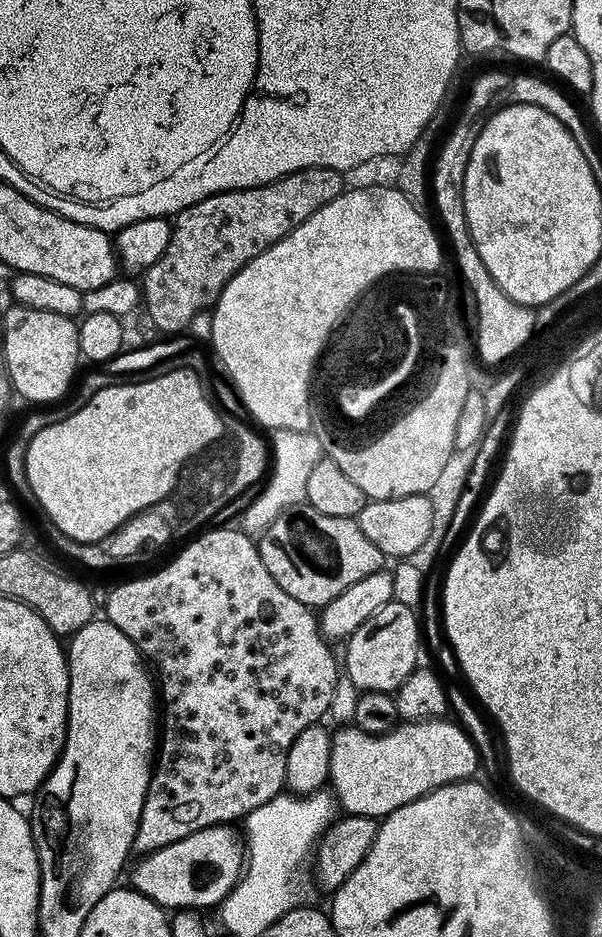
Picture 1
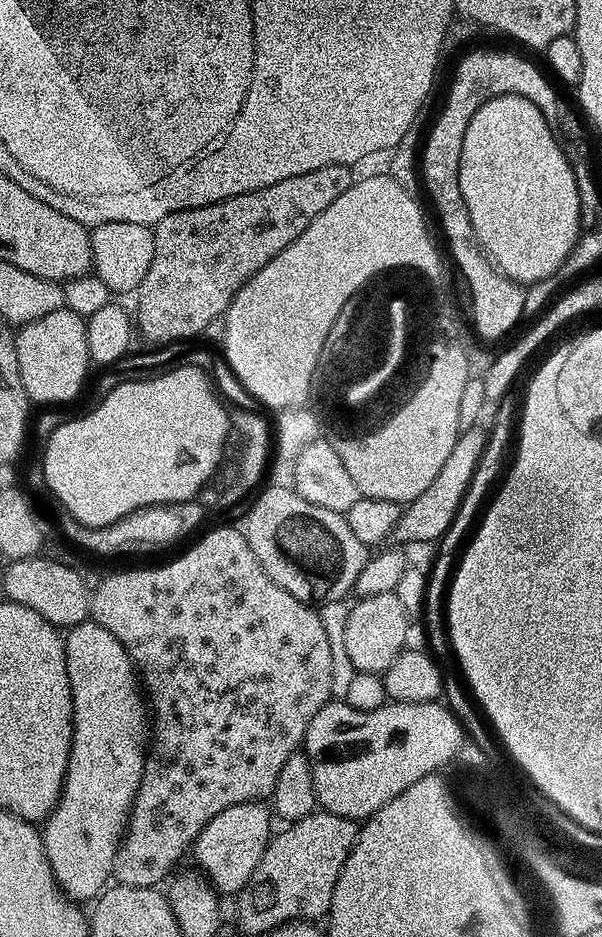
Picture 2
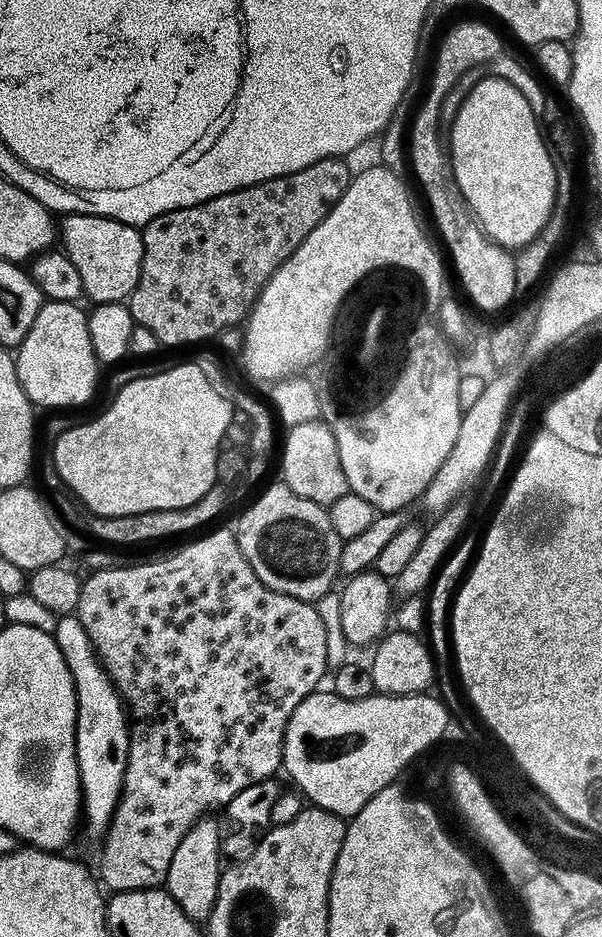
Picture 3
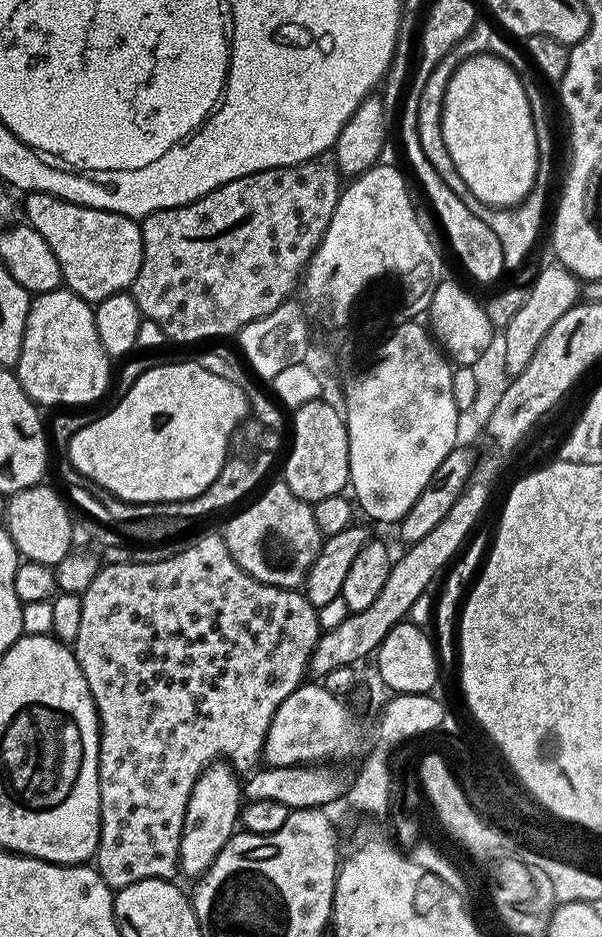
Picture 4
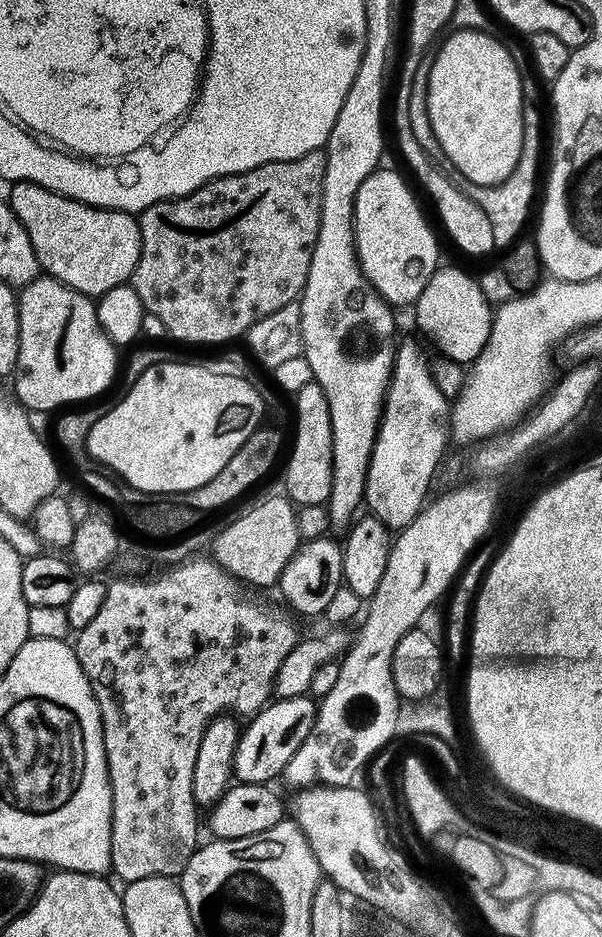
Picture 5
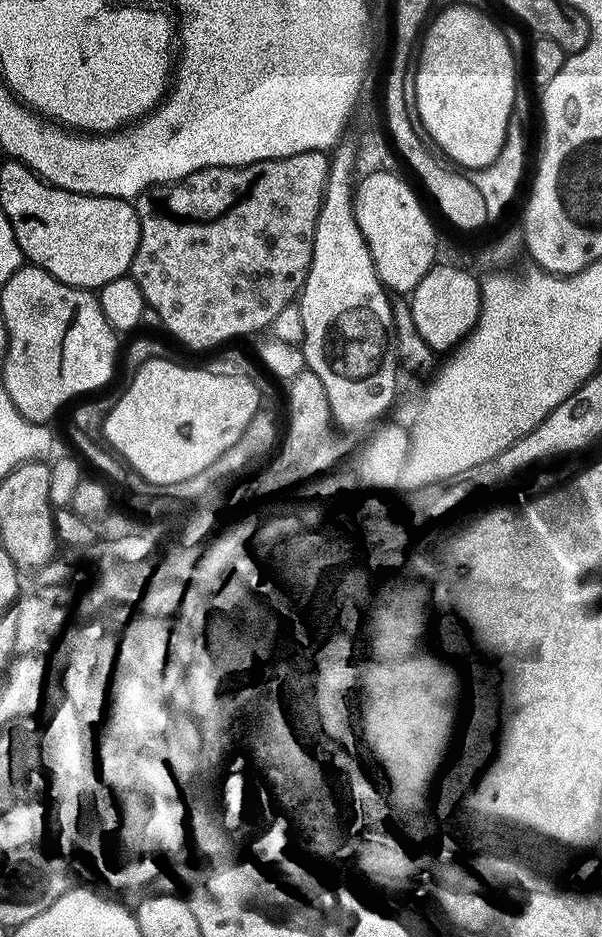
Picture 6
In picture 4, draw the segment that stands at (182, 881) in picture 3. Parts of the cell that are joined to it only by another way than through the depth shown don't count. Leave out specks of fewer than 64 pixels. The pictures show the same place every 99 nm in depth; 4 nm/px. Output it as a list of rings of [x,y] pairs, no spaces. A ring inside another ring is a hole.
[[[213,762],[205,768],[198,782],[194,782],[180,839],[181,873],[185,872],[193,878],[203,876],[214,858],[218,858],[222,846],[226,846],[226,842],[237,831],[242,811],[242,784],[236,779],[237,773],[227,763]]]

